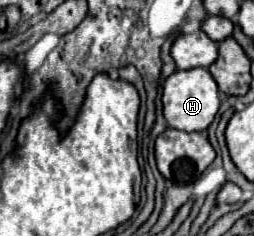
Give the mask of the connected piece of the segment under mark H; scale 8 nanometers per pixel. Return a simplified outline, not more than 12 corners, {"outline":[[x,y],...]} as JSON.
{"outline":[[207,68],[163,82],[167,126],[207,130],[219,88]]}

